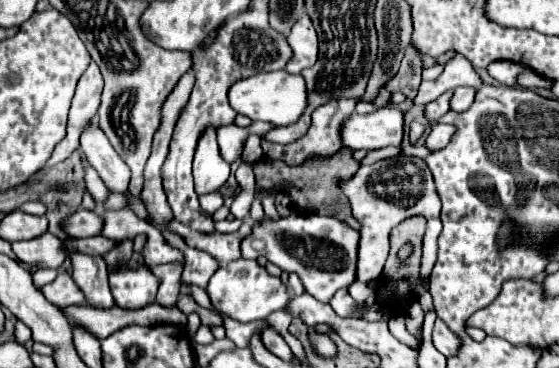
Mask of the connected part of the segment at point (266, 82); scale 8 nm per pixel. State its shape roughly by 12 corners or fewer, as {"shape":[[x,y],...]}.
{"shape":[[256,73],[228,91],[230,107],[272,125],[306,109],[302,75]]}

